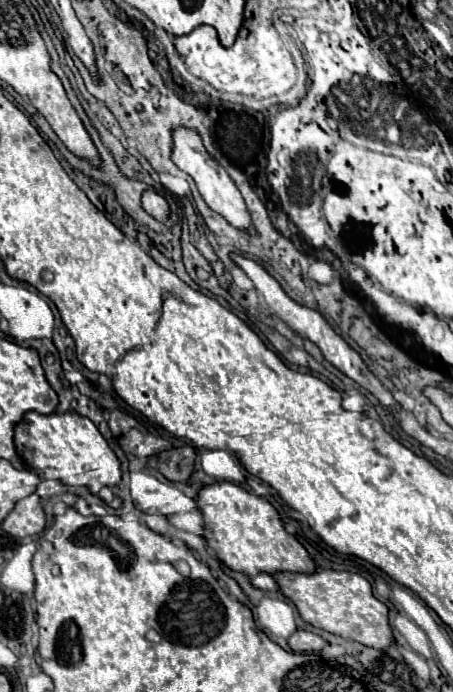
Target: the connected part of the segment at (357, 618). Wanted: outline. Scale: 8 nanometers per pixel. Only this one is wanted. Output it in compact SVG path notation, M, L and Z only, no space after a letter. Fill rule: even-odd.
M316 570L312 574L276 572L274 580L280 592L294 602L306 624L312 624L342 638L352 638L364 646L378 650L388 648L394 642L388 624L388 608L374 598L370 582L360 574L336 570Z

